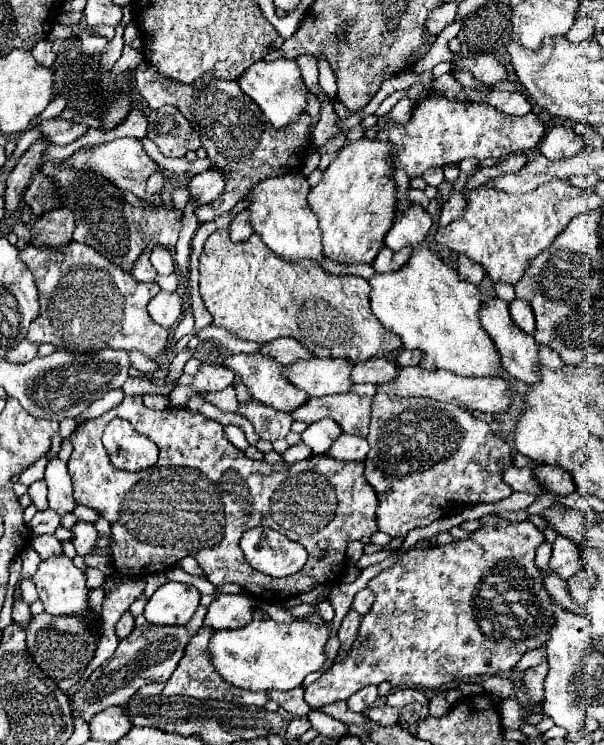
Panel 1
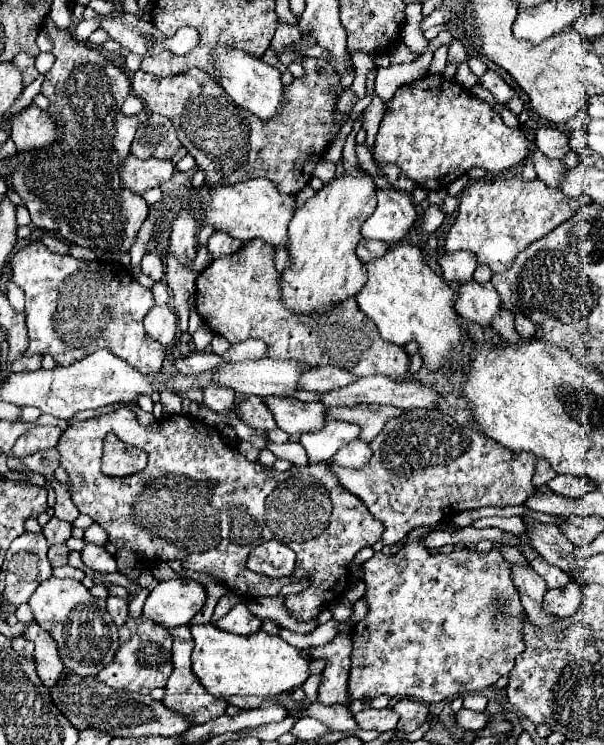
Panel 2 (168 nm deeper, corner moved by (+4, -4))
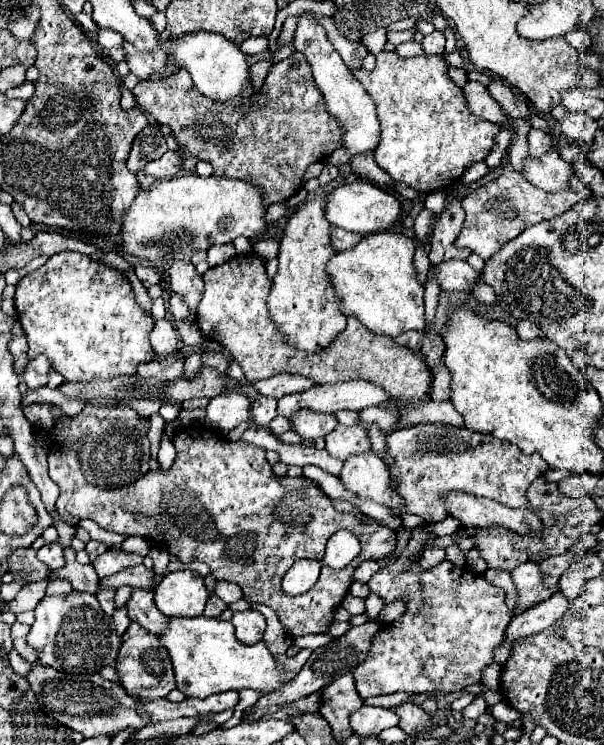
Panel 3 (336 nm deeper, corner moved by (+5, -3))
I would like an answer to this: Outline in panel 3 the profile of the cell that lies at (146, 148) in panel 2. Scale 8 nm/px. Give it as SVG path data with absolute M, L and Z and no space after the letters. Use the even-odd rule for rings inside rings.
M148 124L148 126L136 136L136 140L134 140L134 144L132 144L130 156L128 156L128 160L126 160L128 170L136 174L138 170L144 168L144 164L148 164L148 162L154 160L154 158L160 158L166 150L168 150L166 138L162 136L160 128Z

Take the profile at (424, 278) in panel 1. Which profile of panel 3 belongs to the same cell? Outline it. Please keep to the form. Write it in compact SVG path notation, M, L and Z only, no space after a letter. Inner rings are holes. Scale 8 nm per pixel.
M394 232L366 234L354 248L336 252L326 264L326 274L342 300L342 312L356 316L378 336L396 338L408 330L424 330L424 286L416 280L412 256L414 242Z

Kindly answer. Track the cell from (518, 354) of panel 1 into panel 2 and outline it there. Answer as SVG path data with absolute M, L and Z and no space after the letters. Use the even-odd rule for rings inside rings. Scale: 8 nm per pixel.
M471 281L471 285L459 285L455 309L469 323L493 327L493 317L503 309L503 303L491 283L479 285Z

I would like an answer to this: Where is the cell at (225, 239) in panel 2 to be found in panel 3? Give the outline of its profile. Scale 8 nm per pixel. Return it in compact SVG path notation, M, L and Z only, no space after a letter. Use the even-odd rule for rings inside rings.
M222 244L222 246L214 246L208 250L208 264L210 266L220 266L224 262L228 262L230 258L236 256L234 244Z

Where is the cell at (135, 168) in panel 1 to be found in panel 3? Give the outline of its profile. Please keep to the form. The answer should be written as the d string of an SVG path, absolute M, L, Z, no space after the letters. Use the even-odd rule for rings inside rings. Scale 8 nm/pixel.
M168 150L162 158L146 164L144 174L150 174L154 178L172 178L178 174L178 170L182 170L182 152Z

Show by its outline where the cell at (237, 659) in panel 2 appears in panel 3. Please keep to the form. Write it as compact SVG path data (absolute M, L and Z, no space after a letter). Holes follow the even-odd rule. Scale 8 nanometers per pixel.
M172 616L168 618L168 626L162 634L158 634L160 644L168 650L178 690L186 696L194 698L208 698L216 692L226 690L242 690L242 688L254 688L260 692L272 692L276 688L282 688L284 684L276 680L276 674L280 672L278 662L270 656L264 642L256 642L252 646L238 644L234 640L234 626L220 618L182 618Z

